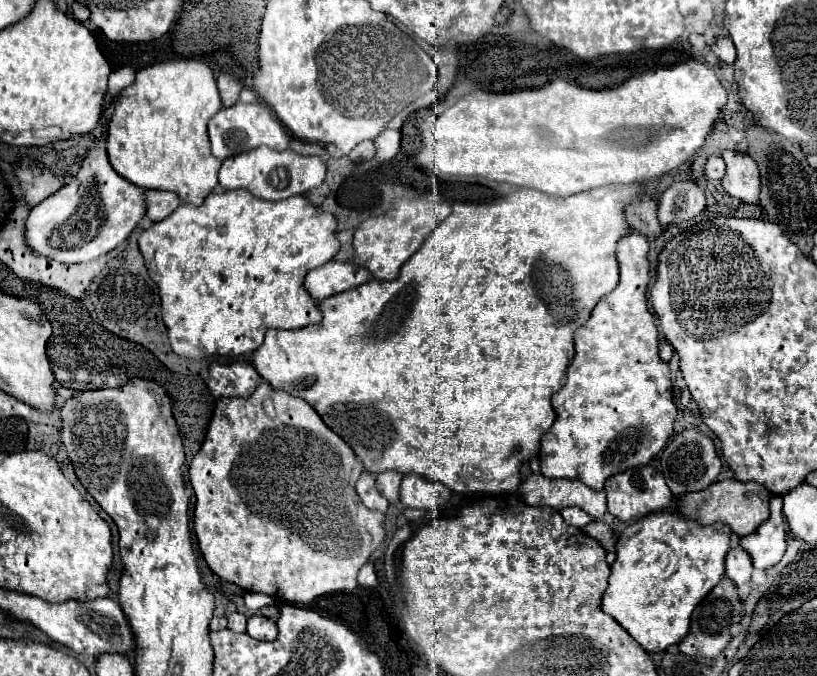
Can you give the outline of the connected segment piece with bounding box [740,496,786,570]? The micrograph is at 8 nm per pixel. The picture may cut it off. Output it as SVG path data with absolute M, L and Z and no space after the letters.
M770 500L770 518L756 528L756 532L740 538L740 548L752 558L752 566L768 570L776 566L786 550L786 530L782 518L782 500Z

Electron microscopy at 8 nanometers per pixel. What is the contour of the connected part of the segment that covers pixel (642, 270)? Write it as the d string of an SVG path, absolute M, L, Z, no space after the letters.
M632 230L618 242L620 284L606 294L590 318L574 332L574 358L566 372L566 384L552 396L556 420L540 440L540 468L546 478L580 480L594 490L602 490L606 478L628 468L648 464L670 440L678 414L672 396L670 366L658 356L658 328L648 312L646 290L650 284L648 240Z

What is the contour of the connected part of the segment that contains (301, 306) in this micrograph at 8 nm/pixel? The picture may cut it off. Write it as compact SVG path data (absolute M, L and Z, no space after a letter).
M228 190L210 194L202 206L180 204L166 220L152 224L138 238L150 278L160 290L162 320L168 328L172 350L192 362L212 356L244 356L262 346L268 328L306 328L318 324L322 314L318 304L302 286L308 270L332 260L340 250L334 236L336 218L320 212L304 196L282 202L264 202L248 190Z

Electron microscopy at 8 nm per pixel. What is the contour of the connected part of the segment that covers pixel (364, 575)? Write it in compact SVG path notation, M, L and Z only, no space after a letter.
M366 562L366 564L360 568L358 584L364 586L364 588L376 588L378 580L376 580L376 570L374 570L374 564L372 564L372 562Z

